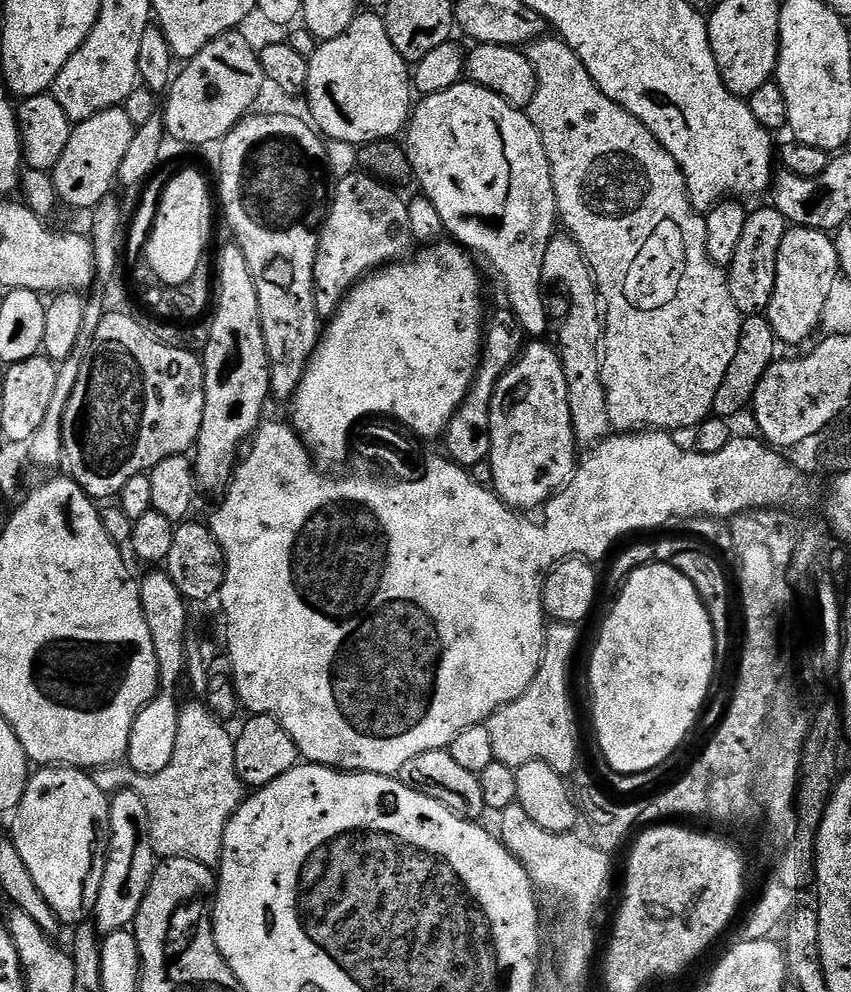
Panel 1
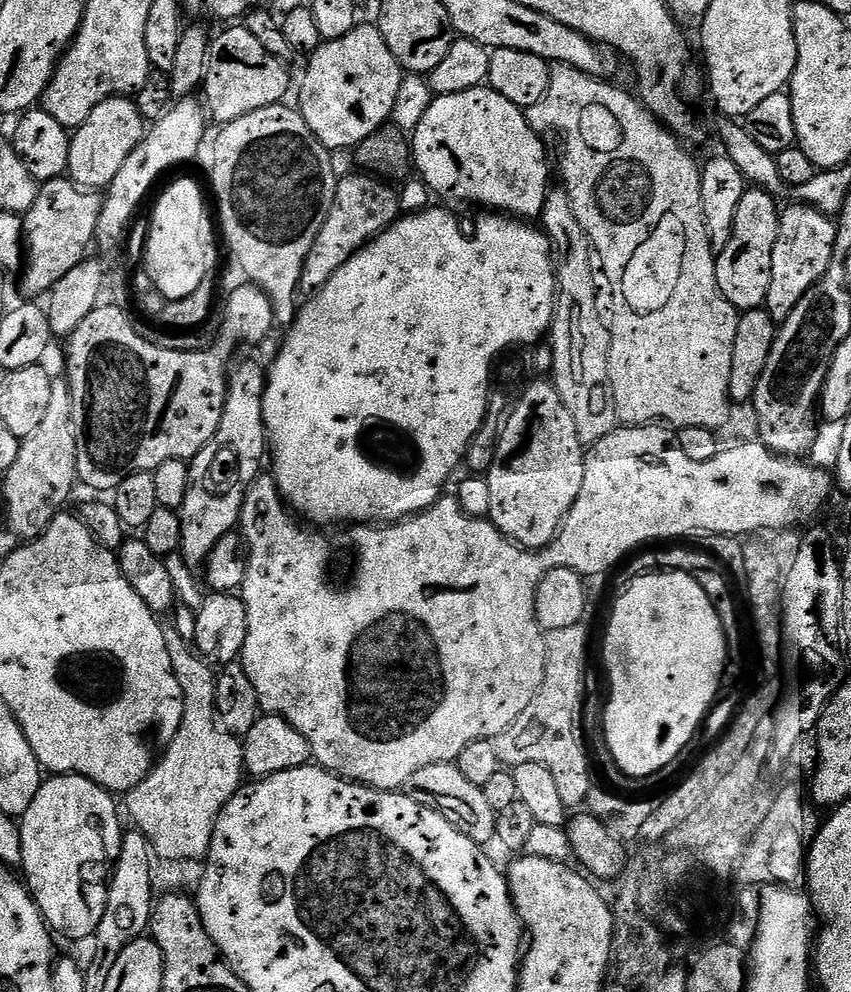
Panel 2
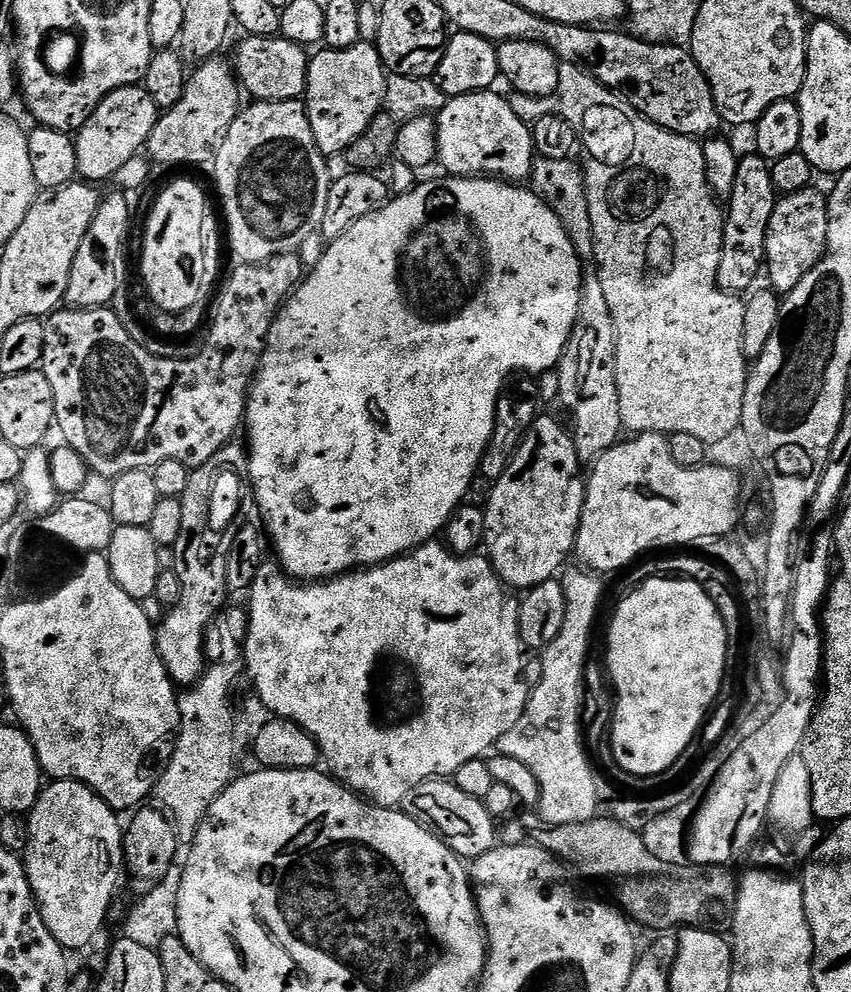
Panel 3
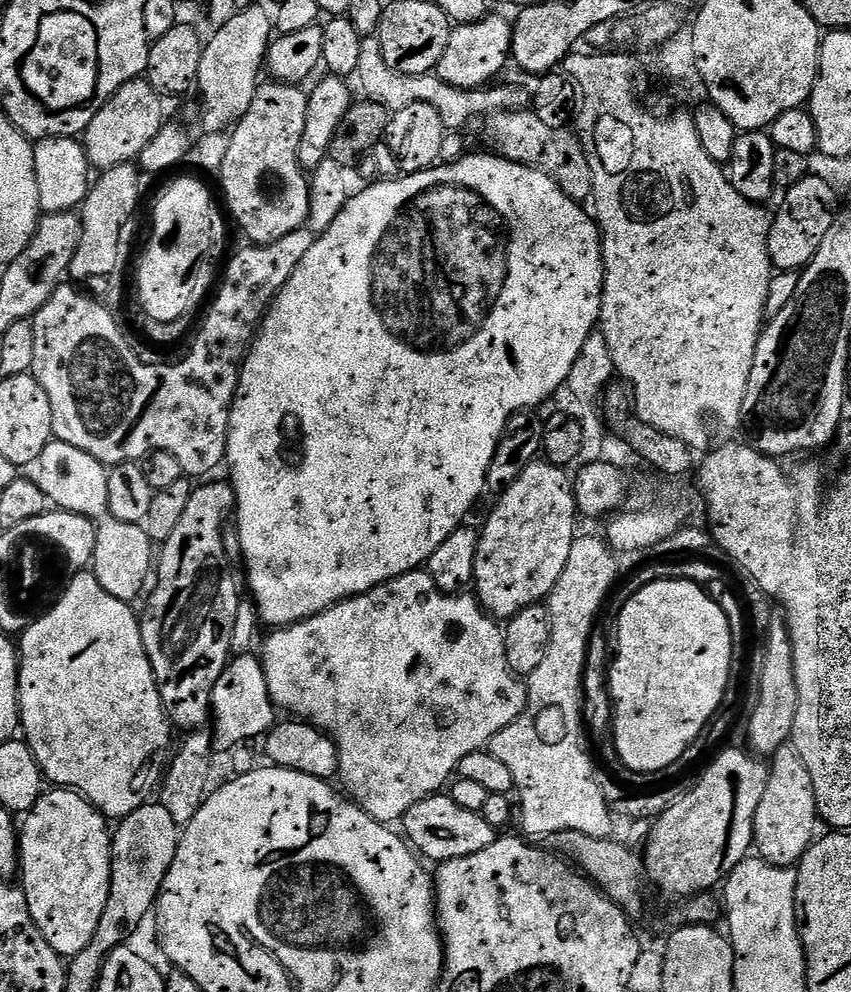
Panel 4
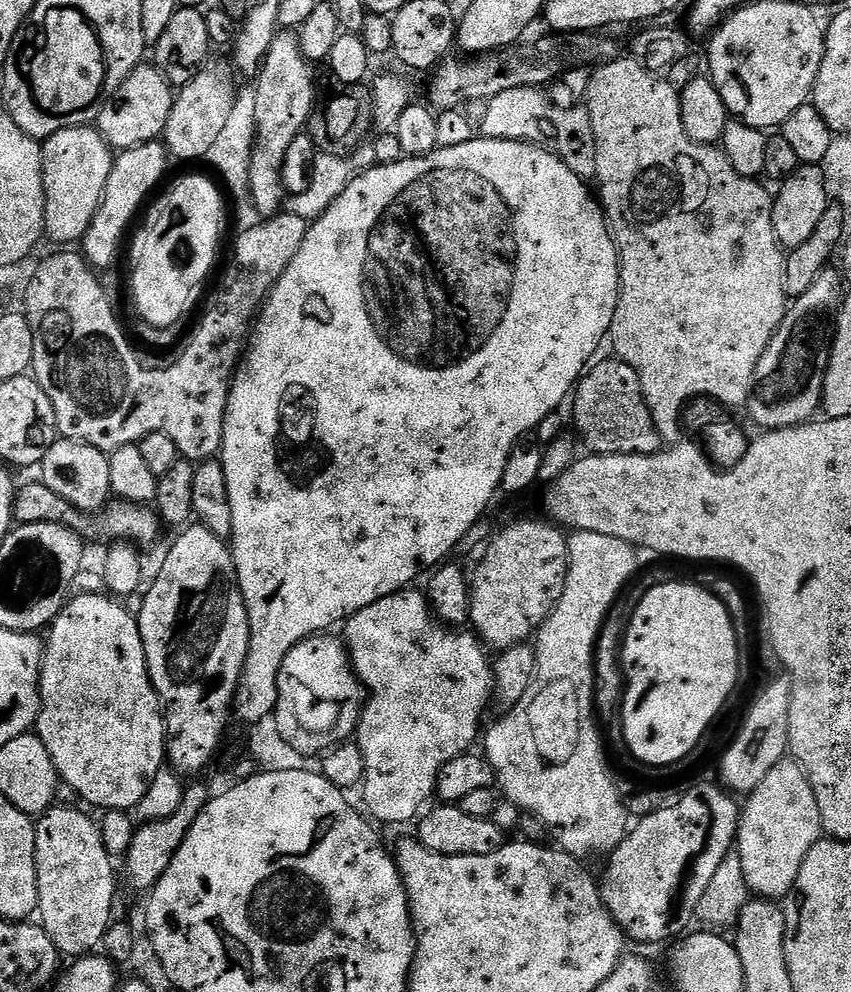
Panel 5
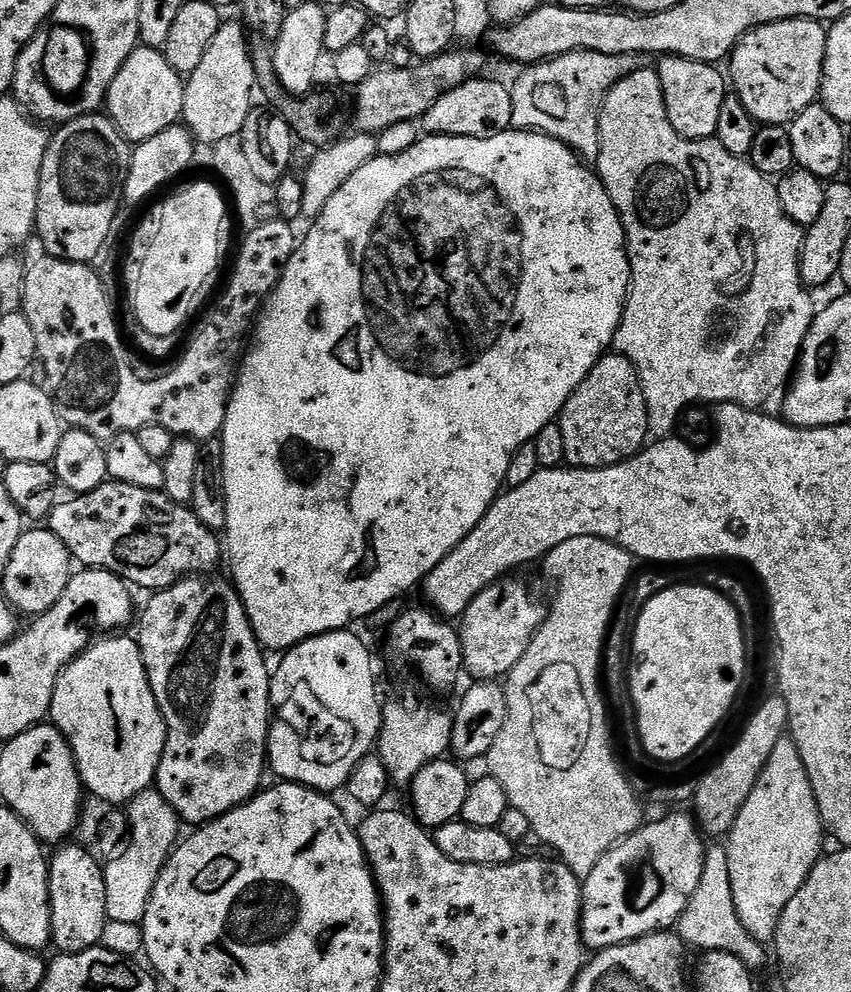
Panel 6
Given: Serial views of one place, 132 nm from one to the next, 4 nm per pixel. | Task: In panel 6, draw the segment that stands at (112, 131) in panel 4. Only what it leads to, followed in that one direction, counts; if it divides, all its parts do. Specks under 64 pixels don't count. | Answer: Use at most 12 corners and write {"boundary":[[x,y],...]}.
{"boundary":[[138,46],[106,115],[129,145],[183,117],[185,77]]}

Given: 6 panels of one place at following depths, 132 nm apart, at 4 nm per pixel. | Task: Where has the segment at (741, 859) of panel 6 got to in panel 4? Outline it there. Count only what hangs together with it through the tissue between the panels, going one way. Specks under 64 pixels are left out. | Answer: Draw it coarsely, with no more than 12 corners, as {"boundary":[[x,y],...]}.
{"boundary":[[791,743],[772,753],[752,821],[759,859],[799,865],[818,825]]}

